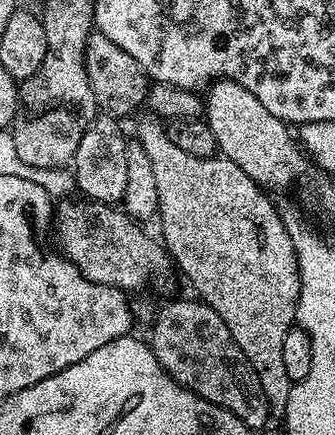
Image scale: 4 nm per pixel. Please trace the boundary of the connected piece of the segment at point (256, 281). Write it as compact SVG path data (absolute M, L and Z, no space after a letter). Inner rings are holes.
M145 116L137 126L135 140L143 152L147 152L155 175L155 189L159 192L157 213L161 222L160 241L169 251L176 269L180 273L182 270L197 289L196 297L223 316L227 332L231 332L235 344L239 344L243 356L247 356L259 386L267 395L270 415L284 415L291 383L283 365L283 343L287 332L294 329L297 321L301 281L297 250L281 220L278 207L273 207L269 199L272 197L255 180L251 180L239 164L224 156L196 158L191 156L191 152L183 152L183 148L171 144L165 126L156 117Z

